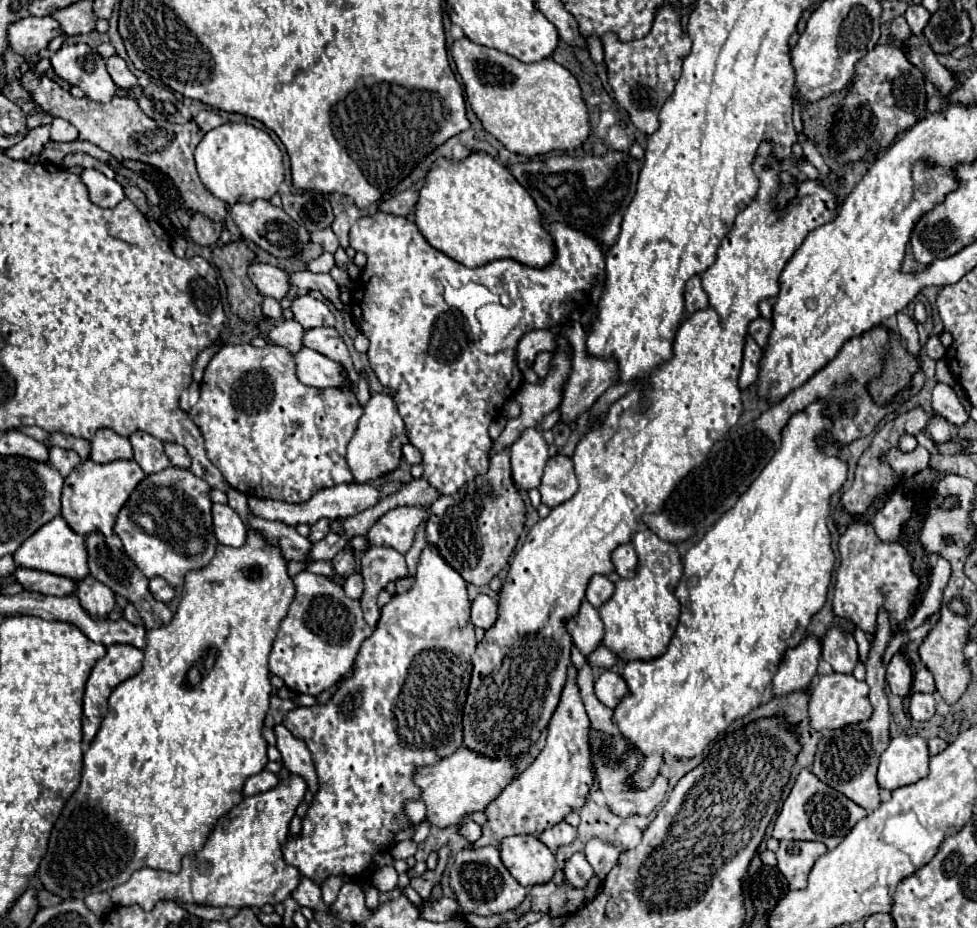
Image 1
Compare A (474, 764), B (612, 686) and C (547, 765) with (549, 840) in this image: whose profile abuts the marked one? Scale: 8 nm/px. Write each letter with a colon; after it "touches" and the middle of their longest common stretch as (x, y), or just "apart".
A: apart
B: apart
C: touches (549, 827)

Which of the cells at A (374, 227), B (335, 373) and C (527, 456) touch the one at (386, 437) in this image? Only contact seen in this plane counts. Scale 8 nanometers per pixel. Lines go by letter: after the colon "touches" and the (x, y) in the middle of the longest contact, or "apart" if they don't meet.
A: touches (400, 416)
B: apart
C: apart

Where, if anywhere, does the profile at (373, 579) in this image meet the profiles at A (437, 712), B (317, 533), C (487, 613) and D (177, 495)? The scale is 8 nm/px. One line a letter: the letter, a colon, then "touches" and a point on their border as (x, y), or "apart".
A: touches (378, 618)
B: apart
C: apart
D: apart

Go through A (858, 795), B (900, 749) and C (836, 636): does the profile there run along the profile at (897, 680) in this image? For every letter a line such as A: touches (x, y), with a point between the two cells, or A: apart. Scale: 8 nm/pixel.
A: touches (885, 675)
B: apart
C: apart

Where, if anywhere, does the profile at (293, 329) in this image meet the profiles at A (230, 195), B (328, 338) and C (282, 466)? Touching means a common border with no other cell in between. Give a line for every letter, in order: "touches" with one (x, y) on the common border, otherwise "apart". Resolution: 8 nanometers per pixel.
A: apart
B: touches (302, 338)
C: touches (284, 347)

